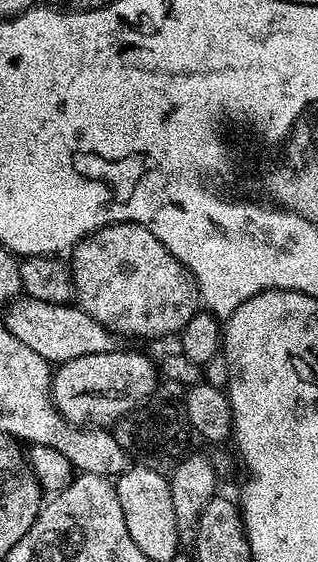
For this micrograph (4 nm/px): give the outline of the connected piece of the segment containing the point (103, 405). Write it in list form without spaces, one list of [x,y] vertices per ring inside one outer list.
[[[119,347],[116,351],[104,351],[100,355],[80,355],[80,359],[61,362],[52,373],[50,396],[53,397],[54,406],[63,419],[71,425],[110,427],[125,413],[130,413],[147,399],[153,398],[150,396],[153,395],[158,383],[160,384],[160,374],[154,361],[150,362],[142,353],[129,353],[126,347]]]

